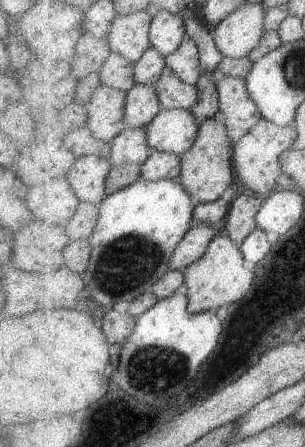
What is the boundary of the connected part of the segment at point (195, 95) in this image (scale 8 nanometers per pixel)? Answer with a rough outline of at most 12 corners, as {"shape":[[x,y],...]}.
{"shape":[[168,66],[155,89],[163,109],[193,110],[197,85]]}

